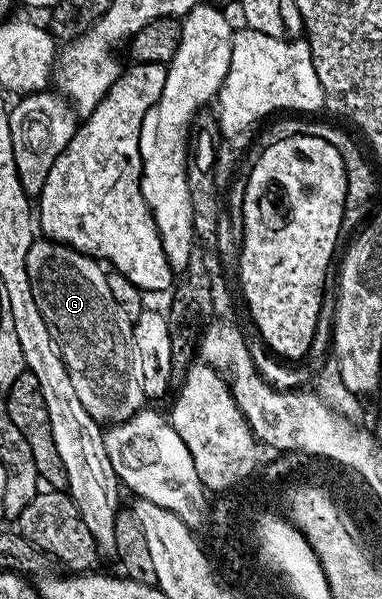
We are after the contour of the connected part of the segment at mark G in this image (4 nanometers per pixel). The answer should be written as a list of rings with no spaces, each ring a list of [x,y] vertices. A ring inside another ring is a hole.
[[[36,240],[26,256],[26,276],[30,276],[34,304],[38,304],[38,312],[42,312],[46,328],[50,328],[50,336],[60,358],[66,364],[66,372],[70,372],[74,392],[78,392],[78,400],[82,400],[82,408],[86,408],[93,420],[101,424],[125,422],[139,410],[145,409],[146,399],[142,392],[141,377],[134,368],[133,319],[120,307],[118,300],[110,296],[105,267],[97,259],[71,250],[61,242]]]

